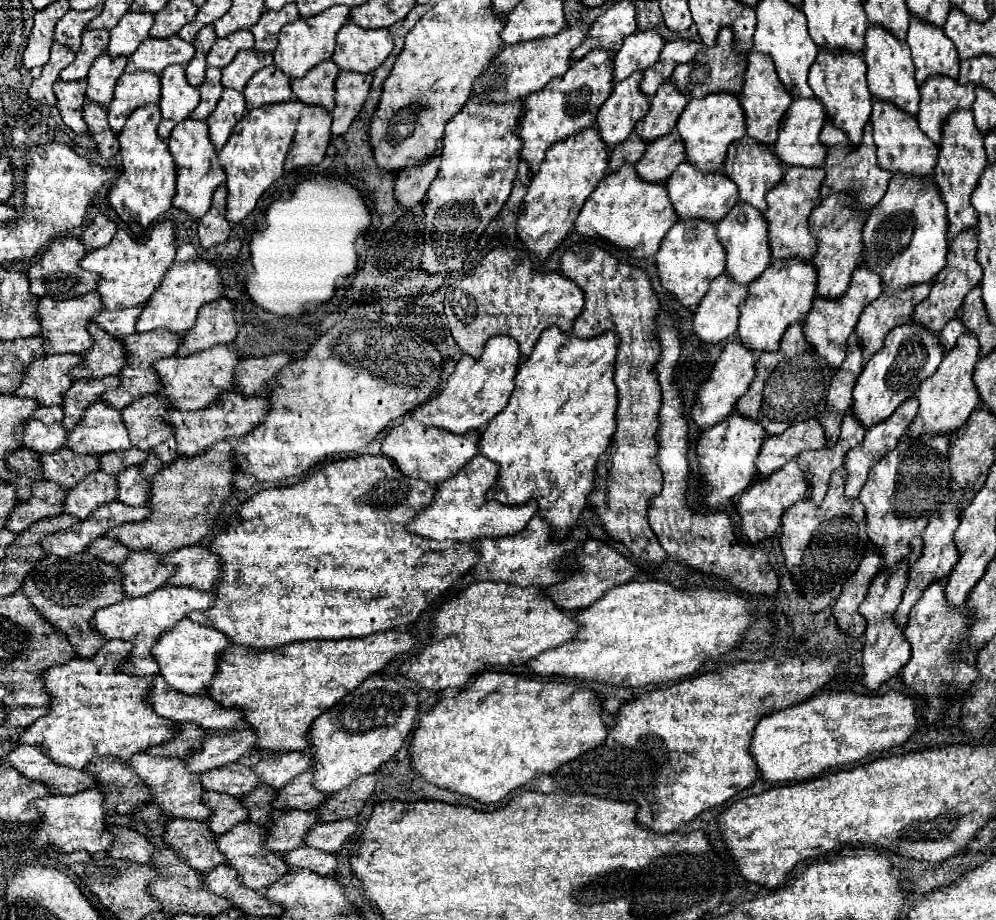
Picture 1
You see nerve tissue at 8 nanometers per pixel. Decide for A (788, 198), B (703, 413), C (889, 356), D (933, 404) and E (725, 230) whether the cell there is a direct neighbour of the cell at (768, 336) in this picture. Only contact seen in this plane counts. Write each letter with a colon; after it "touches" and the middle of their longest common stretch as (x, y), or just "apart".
A: touches (793, 259)
B: touches (746, 346)
C: apart
D: apart
E: touches (761, 273)

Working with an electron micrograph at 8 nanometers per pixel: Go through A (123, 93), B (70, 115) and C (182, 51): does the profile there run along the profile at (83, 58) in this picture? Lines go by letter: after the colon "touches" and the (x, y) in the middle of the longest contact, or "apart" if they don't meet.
A: apart
B: touches (71, 80)
C: apart

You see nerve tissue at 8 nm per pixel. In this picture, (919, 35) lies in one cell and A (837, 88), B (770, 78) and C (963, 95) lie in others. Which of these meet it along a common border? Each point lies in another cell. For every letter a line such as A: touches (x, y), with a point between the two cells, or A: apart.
A: apart
B: apart
C: touches (939, 75)

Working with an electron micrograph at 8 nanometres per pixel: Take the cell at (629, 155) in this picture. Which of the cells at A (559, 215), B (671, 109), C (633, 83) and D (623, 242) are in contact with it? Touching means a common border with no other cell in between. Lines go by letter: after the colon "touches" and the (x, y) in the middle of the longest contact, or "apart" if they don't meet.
A: touches (607, 161)
B: touches (639, 137)
C: touches (622, 142)
D: touches (621, 166)

